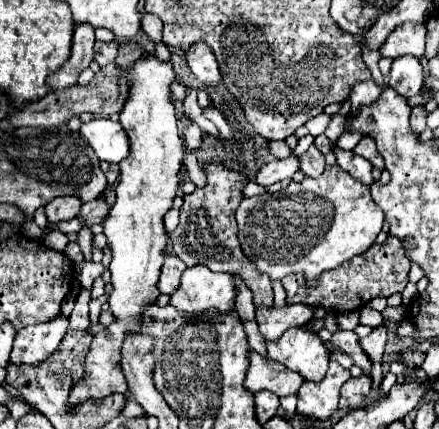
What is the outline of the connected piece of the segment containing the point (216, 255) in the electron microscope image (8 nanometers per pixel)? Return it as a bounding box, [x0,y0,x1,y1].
[169,164,273,306]

